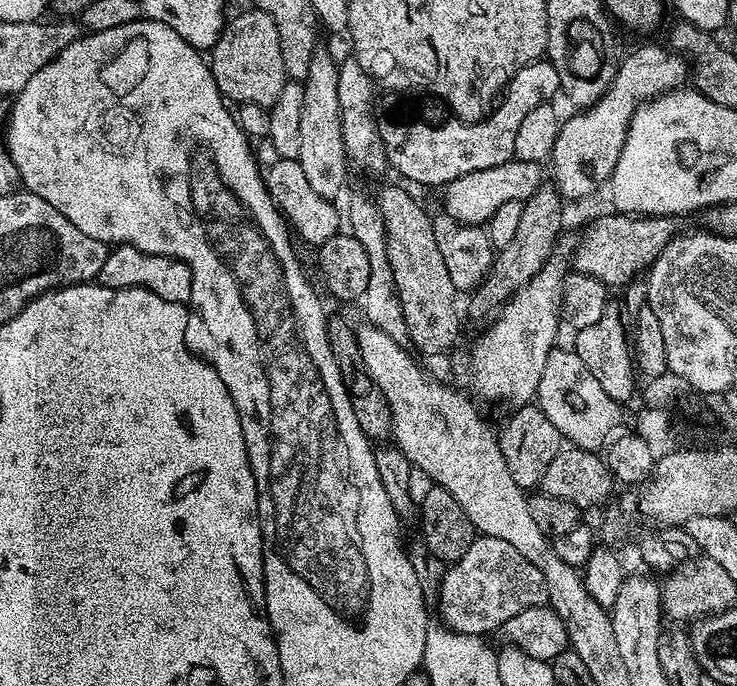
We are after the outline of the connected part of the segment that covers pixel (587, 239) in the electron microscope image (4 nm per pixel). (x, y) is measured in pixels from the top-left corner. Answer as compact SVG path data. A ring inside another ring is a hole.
M611 214L600 216L584 232L584 241L576 253L571 253L570 264L575 271L598 278L605 286L627 286L648 269L664 248L678 234L676 216L641 216L639 214Z

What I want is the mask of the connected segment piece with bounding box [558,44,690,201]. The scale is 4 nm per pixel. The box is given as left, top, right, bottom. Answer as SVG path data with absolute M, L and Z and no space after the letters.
M644 44L641 48L634 49L625 60L623 57L606 94L602 94L602 98L598 98L598 102L594 102L592 107L577 111L577 116L561 123L558 141L558 191L565 201L592 196L596 188L602 187L603 184L605 187L612 179L612 171L618 162L618 154L622 154L628 127L637 108L645 100L652 100L661 92L671 92L689 79L688 61L667 47L664 48L659 48L656 44Z

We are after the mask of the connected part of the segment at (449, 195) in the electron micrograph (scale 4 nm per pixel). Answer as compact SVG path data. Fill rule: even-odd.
M513 158L502 166L490 166L490 170L474 170L474 174L462 174L462 178L454 178L454 182L443 189L443 211L459 224L487 225L498 206L506 206L506 202L515 200L526 201L541 188L540 170L540 164Z

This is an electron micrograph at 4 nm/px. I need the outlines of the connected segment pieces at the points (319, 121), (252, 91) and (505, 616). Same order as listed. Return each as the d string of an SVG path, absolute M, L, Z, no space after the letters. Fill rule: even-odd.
M317 50L314 58L310 58L310 74L302 81L304 97L302 98L302 118L299 122L298 160L302 166L302 174L306 182L310 182L310 190L322 194L322 198L330 201L344 188L348 180L350 163L346 145L343 141L342 118L338 104L338 64L324 50Z
M253 7L251 11L244 12L233 20L231 17L225 23L224 31L210 50L210 67L212 76L220 88L221 96L229 101L236 100L237 105L253 104L269 109L278 98L278 94L282 94L282 86L286 83L282 62L282 42L278 34L278 26L274 26L274 18L270 18L270 14L266 14L258 7Z
M477 535L476 541L462 554L462 558L457 564L451 565L448 572L440 580L440 616L443 627L451 628L454 632L470 634L481 638L487 637L487 632L503 629L504 623L514 614L518 614L527 608L538 608L545 603L546 593L544 590L544 579L534 566L510 542L502 542L502 538L490 538L489 536Z

